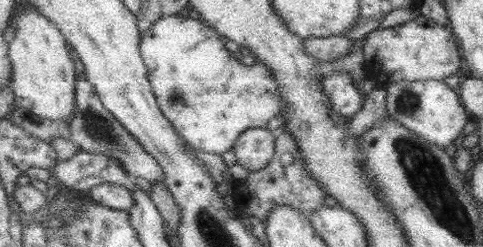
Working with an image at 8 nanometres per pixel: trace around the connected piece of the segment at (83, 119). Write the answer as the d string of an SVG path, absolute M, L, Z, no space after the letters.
M87 72L78 75L78 111L72 121L74 142L86 153L103 154L119 159L133 176L140 176L151 183L166 182L166 172L155 154L149 153L141 140L106 107L98 89L90 81Z

